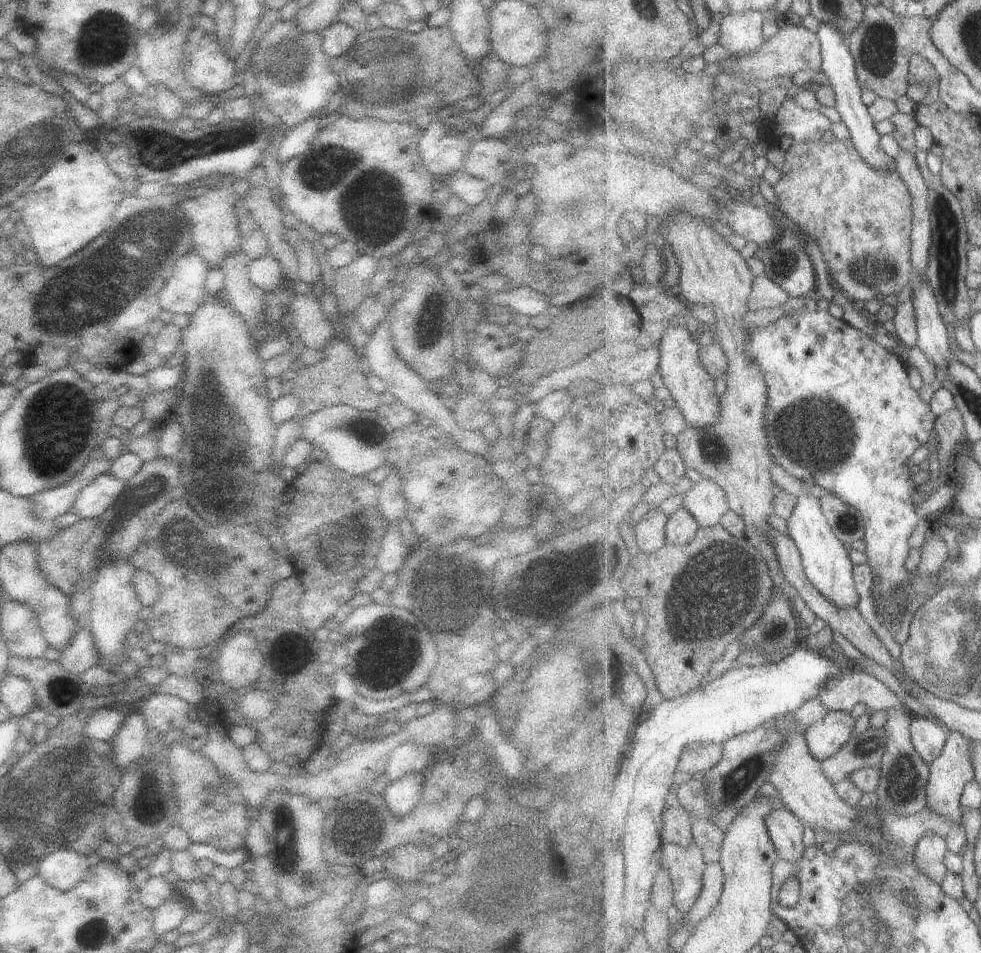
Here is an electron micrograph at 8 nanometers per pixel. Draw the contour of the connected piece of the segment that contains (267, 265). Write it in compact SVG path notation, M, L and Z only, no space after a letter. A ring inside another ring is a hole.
M271 252L249 263L249 277L252 284L264 292L278 290L284 282L282 265Z

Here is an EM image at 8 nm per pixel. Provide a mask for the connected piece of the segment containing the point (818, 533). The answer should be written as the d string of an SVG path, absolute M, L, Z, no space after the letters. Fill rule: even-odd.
M811 492L799 497L794 514L787 520L787 526L789 535L794 537L800 547L804 566L814 586L838 606L858 608L863 596L856 586L856 566L850 558L850 547L836 536L827 514L824 514L822 499L812 495Z

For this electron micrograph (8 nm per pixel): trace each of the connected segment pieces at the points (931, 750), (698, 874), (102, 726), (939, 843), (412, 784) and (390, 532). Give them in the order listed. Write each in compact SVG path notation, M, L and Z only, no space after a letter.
M917 716L911 728L916 750L928 764L944 752L952 730L936 717Z
M664 842L664 854L660 856L676 886L676 906L682 912L690 912L703 893L707 862L704 850L694 844L682 846L678 842Z
M118 706L100 708L92 714L90 722L86 724L86 736L92 740L114 741L127 718L128 716L121 712Z
M930 834L930 836L920 840L914 861L924 874L928 874L928 878L935 879L936 882L943 884L950 871L946 866L948 853L948 838L946 836L942 838L938 834Z
M422 772L404 775L396 782L386 784L381 792L383 797L386 792L386 802L388 802L388 808L392 810L392 814L396 814L398 818L404 818L406 814L410 814L422 798L422 790L424 790L422 784L424 784Z
M390 522L382 537L380 552L376 557L376 567L385 575L396 574L404 566L410 550L406 548L399 524Z

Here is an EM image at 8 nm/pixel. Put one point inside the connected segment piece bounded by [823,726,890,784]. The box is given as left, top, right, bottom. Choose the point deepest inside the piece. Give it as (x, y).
(867, 749)

